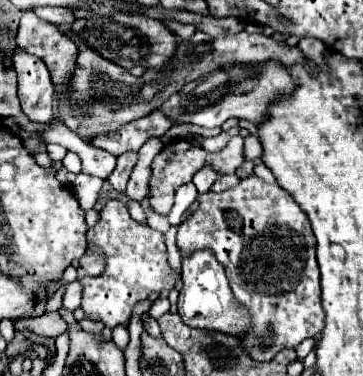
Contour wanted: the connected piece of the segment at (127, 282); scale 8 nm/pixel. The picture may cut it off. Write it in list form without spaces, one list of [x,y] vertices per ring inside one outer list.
[[[117,199],[105,201],[99,221],[87,231],[89,249],[99,249],[105,255],[105,271],[97,277],[81,277],[83,285],[81,309],[85,317],[97,317],[105,327],[115,329],[117,325],[127,327],[133,307],[139,301],[145,301],[153,293],[161,293],[163,289],[173,289],[181,279],[169,263],[169,253],[165,247],[163,233],[151,229],[145,223],[131,219],[125,203]]]

